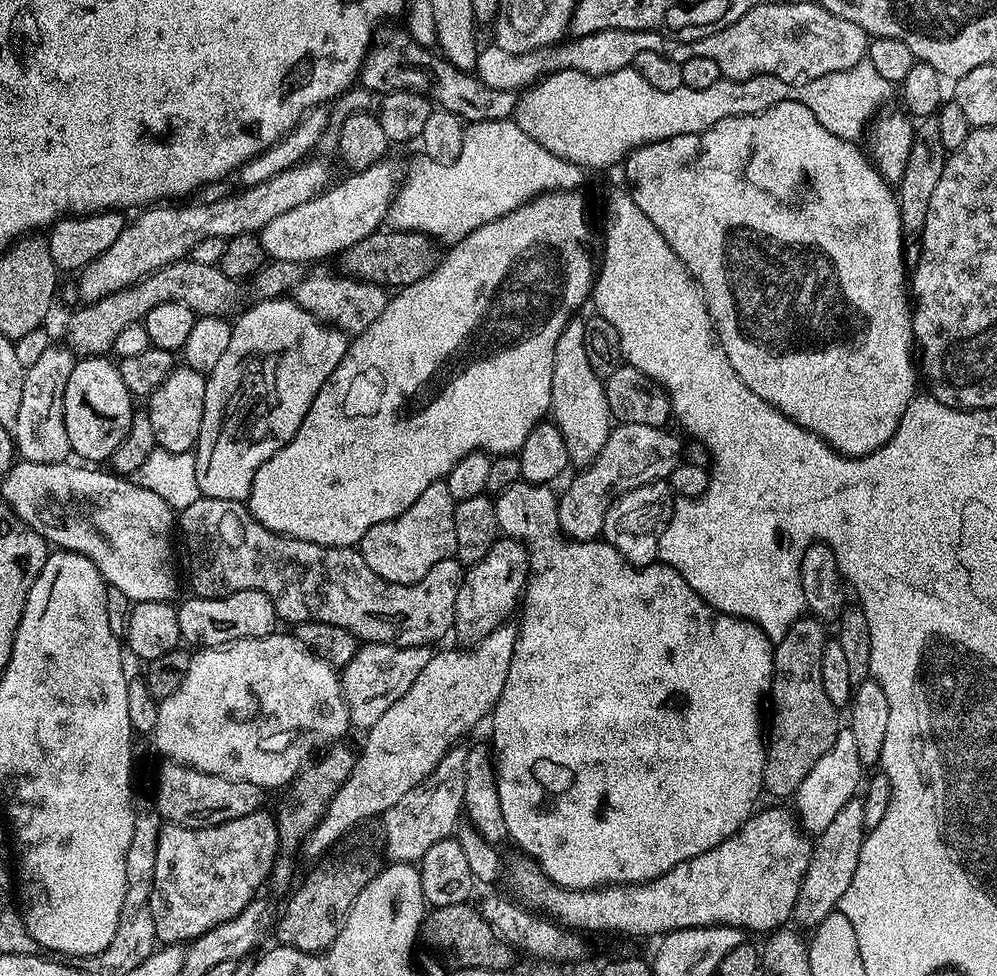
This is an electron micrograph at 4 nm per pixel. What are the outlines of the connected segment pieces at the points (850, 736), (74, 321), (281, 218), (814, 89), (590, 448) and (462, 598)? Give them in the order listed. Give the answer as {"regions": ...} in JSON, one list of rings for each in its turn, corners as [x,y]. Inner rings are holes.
{"regions":[[[[842,730],[836,735],[834,746],[814,762],[814,770],[802,778],[802,786],[798,786],[794,797],[794,815],[801,828],[808,834],[819,834],[834,822],[838,810],[846,806],[859,792],[860,768],[862,761],[858,754],[858,744],[854,742],[854,734],[850,730]]],[[[193,258],[176,260],[156,272],[120,291],[111,292],[100,300],[83,305],[84,308],[72,313],[66,328],[65,345],[80,358],[98,358],[109,353],[116,338],[126,327],[141,323],[144,316],[162,302],[178,301],[199,315],[217,315],[217,311],[230,296],[234,297],[232,279],[217,265]]],[[[392,158],[379,160],[368,168],[353,171],[340,185],[329,187],[315,196],[310,202],[302,202],[302,206],[294,206],[294,210],[286,210],[286,214],[278,214],[274,222],[266,222],[266,226],[258,233],[258,239],[265,257],[272,260],[289,260],[300,264],[308,264],[312,260],[324,260],[327,256],[340,254],[345,249],[353,247],[362,238],[381,227],[380,223],[388,220],[388,210],[396,197],[396,189],[402,180],[402,168],[392,161]]],[[[865,58],[850,66],[850,70],[826,74],[817,80],[801,83],[799,88],[799,100],[814,114],[814,118],[818,118],[818,122],[822,122],[826,130],[830,130],[830,134],[856,142],[859,136],[861,139],[866,125],[877,115],[878,110],[887,105],[884,103],[891,98],[894,84],[882,78]]],[[[580,318],[569,319],[568,325],[560,332],[558,346],[554,350],[554,378],[552,379],[552,407],[550,409],[554,427],[562,434],[566,444],[569,461],[576,466],[586,466],[606,446],[606,438],[614,427],[614,417],[607,402],[605,381],[597,376],[590,366],[590,358],[586,354],[584,345],[584,320]]],[[[497,539],[495,546],[476,564],[464,572],[464,580],[454,602],[454,636],[464,646],[477,644],[486,634],[509,619],[512,611],[518,608],[518,601],[528,583],[528,549],[519,540]],[[516,608],[516,609],[515,609]]]]}

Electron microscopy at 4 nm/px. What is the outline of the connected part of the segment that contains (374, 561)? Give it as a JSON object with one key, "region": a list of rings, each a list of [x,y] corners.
{"region":[[[436,480],[402,514],[366,530],[366,534],[360,540],[358,551],[364,557],[366,566],[374,570],[374,574],[382,577],[387,584],[417,584],[438,562],[449,559],[455,553],[456,539],[454,538],[454,510],[457,501],[453,500],[447,483],[444,480]]]}

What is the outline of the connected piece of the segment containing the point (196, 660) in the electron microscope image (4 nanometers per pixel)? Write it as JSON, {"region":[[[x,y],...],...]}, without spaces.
{"region":[[[277,630],[268,636],[247,636],[241,640],[231,640],[220,644],[217,648],[202,648],[193,653],[188,660],[188,669],[183,669],[180,685],[174,690],[172,696],[166,697],[158,704],[154,738],[156,738],[156,748],[164,755],[164,758],[171,758],[177,764],[185,764],[214,776],[227,776],[230,780],[250,782],[262,790],[269,790],[268,788],[280,788],[283,784],[284,787],[291,785],[292,781],[300,775],[302,766],[307,765],[317,755],[316,744],[324,740],[323,734],[320,733],[320,723],[323,720],[329,720],[332,723],[333,737],[331,739],[333,741],[340,742],[345,739],[344,731],[350,728],[350,719],[348,704],[344,700],[343,690],[340,689],[340,676],[337,669],[322,662],[322,658],[312,653],[296,635],[288,633],[287,636],[283,630]]]}

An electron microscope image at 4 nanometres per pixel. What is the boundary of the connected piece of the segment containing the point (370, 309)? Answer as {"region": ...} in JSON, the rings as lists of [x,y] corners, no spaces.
{"region":[[[348,274],[342,276],[309,275],[294,289],[294,299],[298,306],[315,315],[316,319],[335,326],[345,334],[355,334],[366,330],[386,310],[390,299],[385,285],[373,284],[371,280],[353,278]]]}

